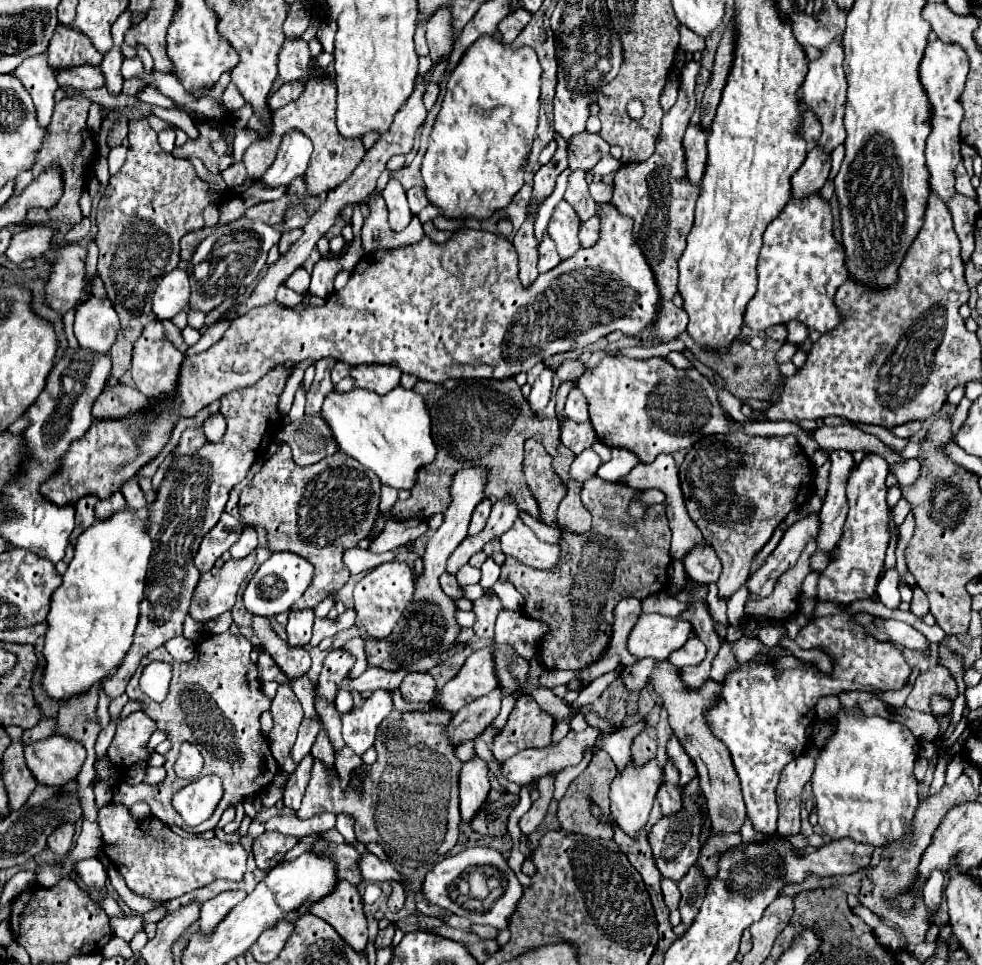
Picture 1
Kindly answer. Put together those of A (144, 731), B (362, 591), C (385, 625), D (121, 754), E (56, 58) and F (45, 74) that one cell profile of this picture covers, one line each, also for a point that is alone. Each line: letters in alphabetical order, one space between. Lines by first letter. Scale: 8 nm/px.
A D
B C
E
F

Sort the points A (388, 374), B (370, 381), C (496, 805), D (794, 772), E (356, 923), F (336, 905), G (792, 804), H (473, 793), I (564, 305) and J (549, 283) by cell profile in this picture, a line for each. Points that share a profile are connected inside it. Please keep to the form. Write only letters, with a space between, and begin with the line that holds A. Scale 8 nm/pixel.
A B
C
D G
E F
H
I J

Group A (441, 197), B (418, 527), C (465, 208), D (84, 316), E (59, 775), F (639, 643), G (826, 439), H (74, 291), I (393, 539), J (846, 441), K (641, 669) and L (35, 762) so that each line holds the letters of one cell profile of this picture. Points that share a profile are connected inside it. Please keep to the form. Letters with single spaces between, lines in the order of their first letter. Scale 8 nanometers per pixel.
A C
B I
D
E L
F
G J
H
K

